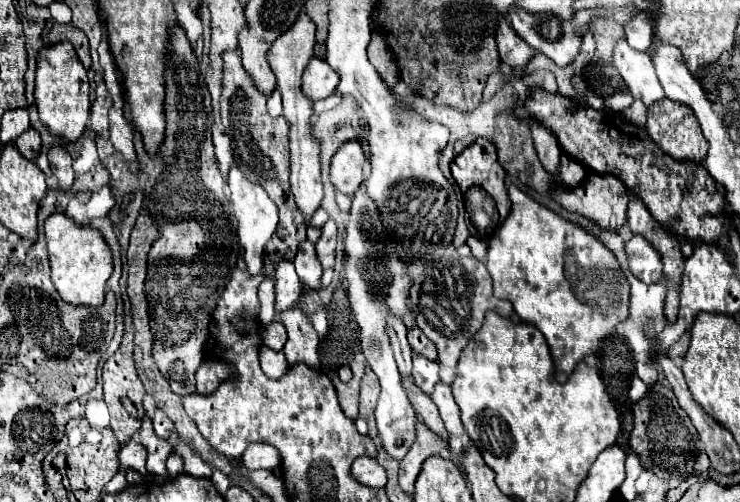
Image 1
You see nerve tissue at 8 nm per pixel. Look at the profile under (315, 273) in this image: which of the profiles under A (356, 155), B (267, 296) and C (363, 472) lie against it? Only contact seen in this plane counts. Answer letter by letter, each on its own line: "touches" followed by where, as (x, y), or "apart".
A: apart
B: apart
C: apart

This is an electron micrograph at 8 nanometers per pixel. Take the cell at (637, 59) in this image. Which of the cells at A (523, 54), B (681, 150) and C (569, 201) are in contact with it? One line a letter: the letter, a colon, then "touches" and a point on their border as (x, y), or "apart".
A: apart
B: touches (655, 102)
C: apart

